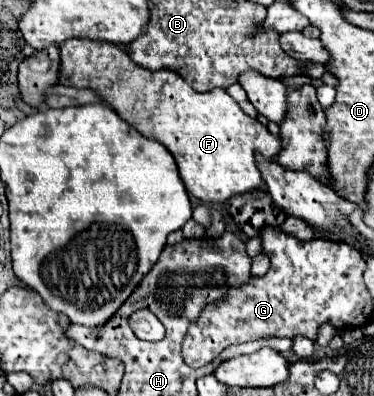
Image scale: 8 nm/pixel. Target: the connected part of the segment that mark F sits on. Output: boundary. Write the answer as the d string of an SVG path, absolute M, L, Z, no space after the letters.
M69 39L59 49L61 49L59 83L97 91L117 111L117 115L125 119L129 125L133 125L141 135L165 145L179 167L179 175L183 179L187 193L205 203L225 203L235 195L243 195L265 187L265 181L257 169L257 155L265 159L275 159L281 153L281 143L257 119L251 119L247 113L243 113L243 109L225 89L215 87L211 91L197 93L177 73L165 69L149 71L137 67L129 59L127 51L123 51L123 47L105 41Z

